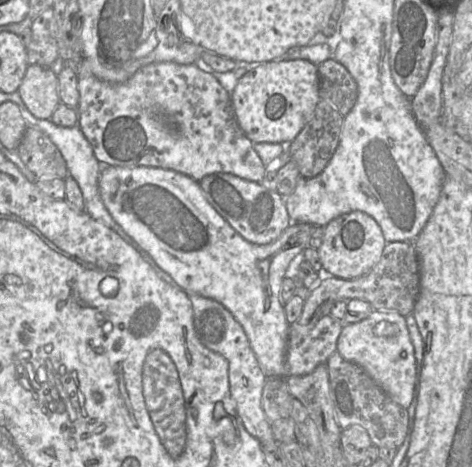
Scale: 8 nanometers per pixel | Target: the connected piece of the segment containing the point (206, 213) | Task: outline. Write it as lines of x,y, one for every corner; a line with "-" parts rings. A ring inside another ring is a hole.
103,166
99,189
112,219
172,277
177,286
189,295
200,295
220,303
233,315
243,328
267,379
284,378
290,324
286,320
280,290
291,261
308,247
312,227
316,225
292,223
270,244
250,243
210,205
197,181
162,168

